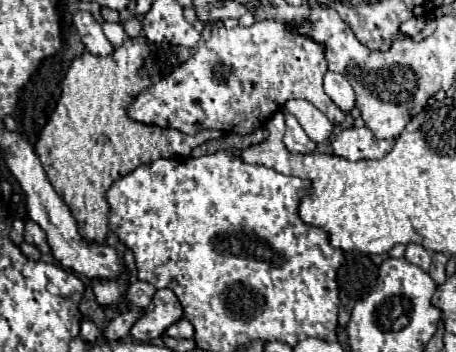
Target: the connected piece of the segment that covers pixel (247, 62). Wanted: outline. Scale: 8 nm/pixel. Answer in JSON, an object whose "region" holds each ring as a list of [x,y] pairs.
{"region":[[[261,20],[249,28],[237,26],[233,30],[227,30],[223,22],[215,22],[211,38],[201,42],[191,58],[167,78],[139,92],[129,104],[127,114],[131,120],[147,126],[189,130],[189,134],[207,128],[225,134],[251,134],[289,98],[305,98],[339,126],[345,114],[323,92],[321,80],[325,72],[323,48],[305,36],[289,34],[281,22]]]}

